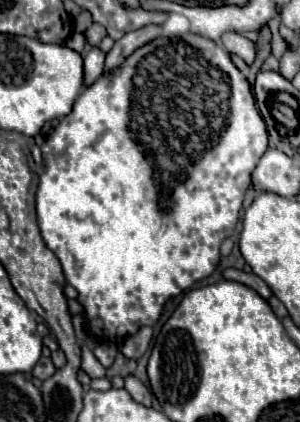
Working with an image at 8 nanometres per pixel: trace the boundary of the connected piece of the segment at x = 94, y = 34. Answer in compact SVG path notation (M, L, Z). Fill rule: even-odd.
M92 23L88 29L86 29L86 41L92 45L92 47L98 47L100 45L100 41L106 37L106 29L102 27L102 25L98 25L98 23Z

